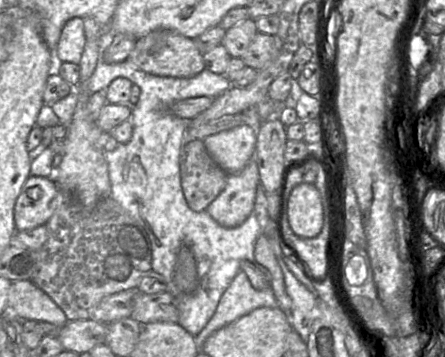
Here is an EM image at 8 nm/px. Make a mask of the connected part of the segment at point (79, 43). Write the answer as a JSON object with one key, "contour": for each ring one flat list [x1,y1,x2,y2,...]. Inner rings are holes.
{"contour":[[80,17,68,20,61,32,57,48,55,48,55,61,79,64,86,44,84,21]]}

